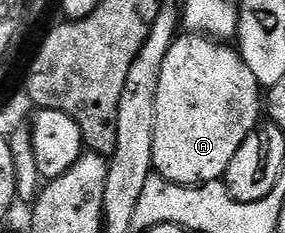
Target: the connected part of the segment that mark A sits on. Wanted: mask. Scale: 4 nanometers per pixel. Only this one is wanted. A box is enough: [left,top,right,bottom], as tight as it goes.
[152,35,262,185]

